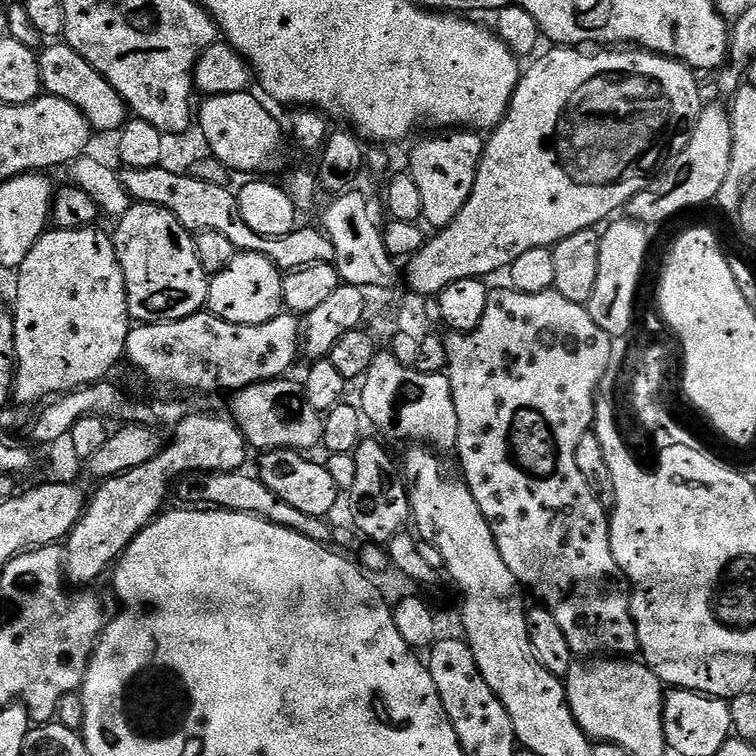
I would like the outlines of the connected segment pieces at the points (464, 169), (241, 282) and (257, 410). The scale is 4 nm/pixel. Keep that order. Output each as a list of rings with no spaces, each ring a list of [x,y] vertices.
[[[452,130],[447,134],[432,134],[412,152],[410,175],[422,193],[422,220],[429,229],[446,228],[466,206],[474,190],[480,160],[484,156],[486,143],[483,135],[472,130]]]
[[[237,251],[226,270],[215,273],[208,286],[207,311],[231,324],[261,324],[281,315],[284,276],[277,261],[264,252]]]
[[[277,378],[251,384],[231,397],[230,415],[240,428],[245,440],[261,453],[279,448],[292,448],[307,453],[308,448],[320,448],[324,438],[324,416],[306,398],[306,390],[299,379]]]

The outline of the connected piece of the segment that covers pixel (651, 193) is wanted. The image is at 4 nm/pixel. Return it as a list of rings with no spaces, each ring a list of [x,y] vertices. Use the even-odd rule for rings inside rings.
[[[705,103],[700,109],[700,116],[692,127],[692,137],[688,145],[669,163],[666,171],[652,181],[646,190],[642,190],[626,206],[631,219],[645,225],[660,224],[687,208],[696,208],[699,204],[708,204],[719,197],[722,182],[730,174],[730,158],[734,146],[732,113],[720,104]]]

